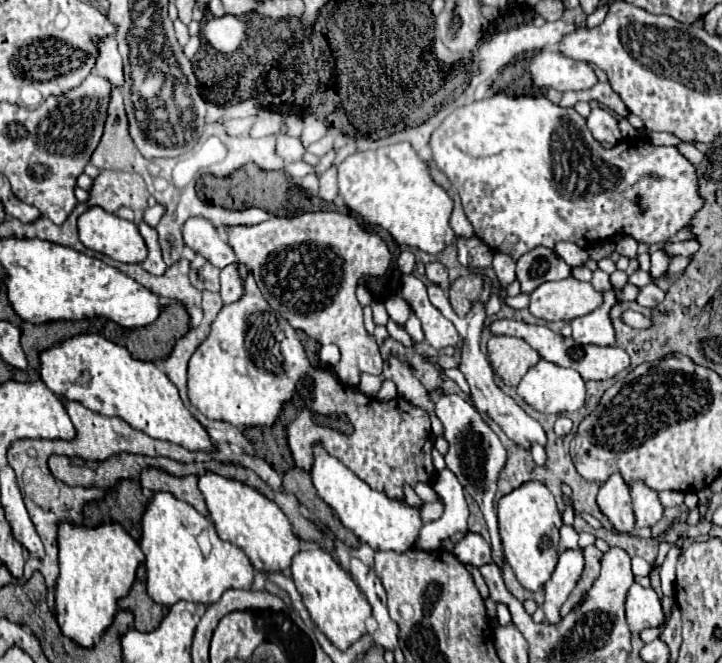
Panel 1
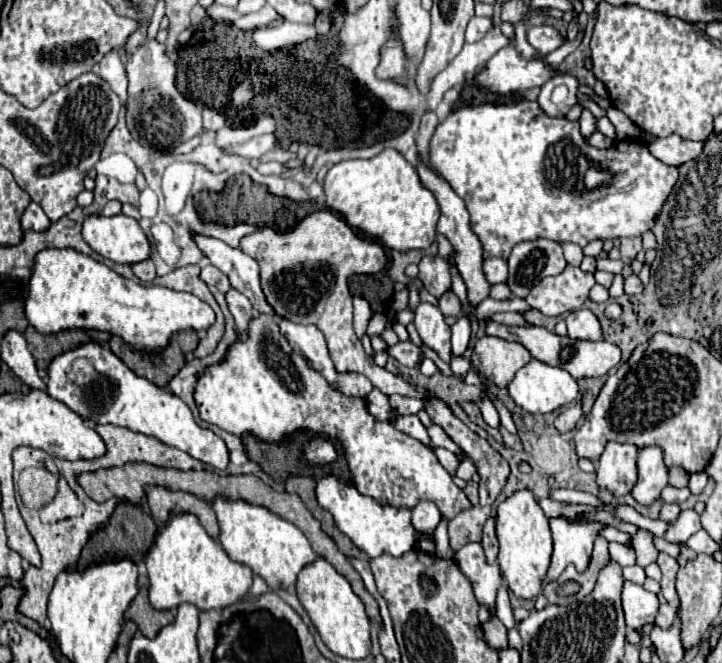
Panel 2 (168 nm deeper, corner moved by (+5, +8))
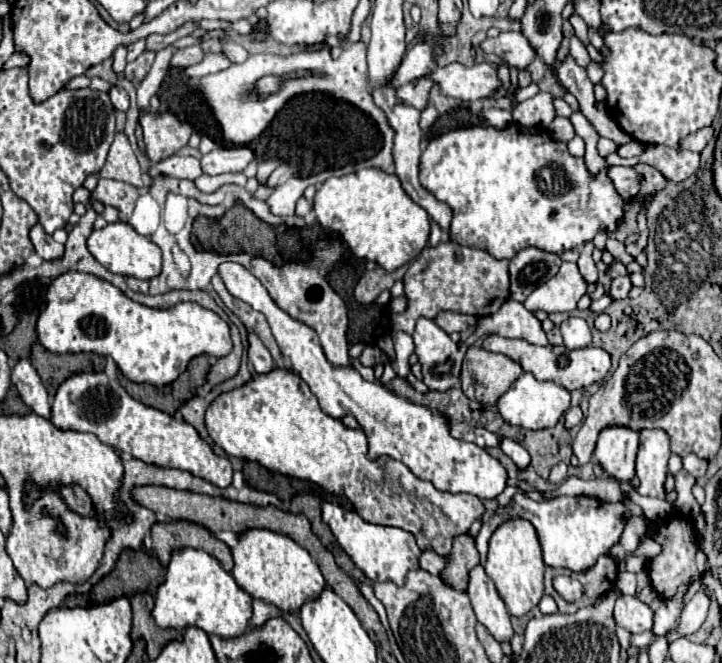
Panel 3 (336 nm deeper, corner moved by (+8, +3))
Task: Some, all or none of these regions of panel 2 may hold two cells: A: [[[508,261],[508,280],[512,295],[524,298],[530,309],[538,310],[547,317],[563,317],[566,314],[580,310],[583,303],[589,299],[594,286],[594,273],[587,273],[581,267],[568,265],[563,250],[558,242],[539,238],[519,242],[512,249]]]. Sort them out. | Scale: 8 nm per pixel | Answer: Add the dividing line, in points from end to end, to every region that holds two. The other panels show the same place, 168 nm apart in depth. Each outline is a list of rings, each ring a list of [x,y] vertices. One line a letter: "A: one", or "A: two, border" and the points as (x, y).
A: two, border (567, 264), (559, 273), (545, 276), (525, 298)

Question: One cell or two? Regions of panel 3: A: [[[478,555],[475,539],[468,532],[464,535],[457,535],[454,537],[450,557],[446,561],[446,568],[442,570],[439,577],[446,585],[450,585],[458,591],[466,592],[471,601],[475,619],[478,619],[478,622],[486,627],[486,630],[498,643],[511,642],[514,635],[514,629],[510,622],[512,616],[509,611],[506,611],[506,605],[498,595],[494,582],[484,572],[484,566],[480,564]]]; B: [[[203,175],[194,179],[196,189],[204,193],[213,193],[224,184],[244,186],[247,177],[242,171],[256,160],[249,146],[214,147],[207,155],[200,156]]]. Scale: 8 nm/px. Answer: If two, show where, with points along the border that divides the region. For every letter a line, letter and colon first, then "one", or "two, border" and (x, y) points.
A: two, border (479, 564), (476, 564), (468, 573), (466, 591)
B: two, border (241, 172), (227, 172), (214, 175), (204, 174)

